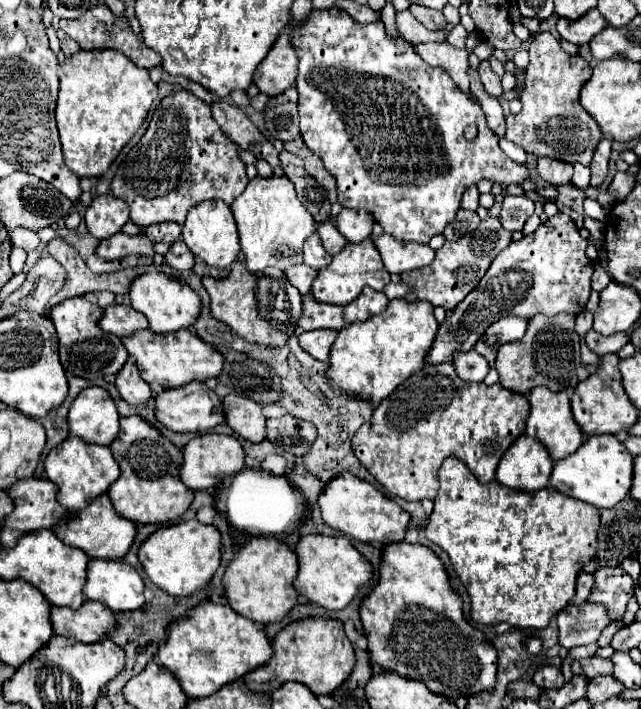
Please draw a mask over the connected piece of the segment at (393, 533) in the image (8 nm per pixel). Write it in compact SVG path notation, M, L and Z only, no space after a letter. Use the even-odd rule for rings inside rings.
M342 473L336 479L332 479L318 497L318 505L322 509L322 519L326 525L364 543L390 545L404 541L404 535L410 525L408 511L404 511L394 499L384 497L374 485L358 479L352 473Z

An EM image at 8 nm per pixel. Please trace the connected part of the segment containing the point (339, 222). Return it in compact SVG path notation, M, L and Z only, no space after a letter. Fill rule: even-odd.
M342 209L336 217L336 227L346 239L350 239L350 243L360 243L370 237L374 217L366 209Z

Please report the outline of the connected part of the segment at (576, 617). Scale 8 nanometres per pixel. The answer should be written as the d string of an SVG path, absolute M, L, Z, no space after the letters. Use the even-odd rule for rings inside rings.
M600 603L568 605L558 613L560 645L566 649L596 643L602 629L612 623L610 611Z

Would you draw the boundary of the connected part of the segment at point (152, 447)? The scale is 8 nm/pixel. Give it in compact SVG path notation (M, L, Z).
M138 415L120 419L120 433L114 441L114 459L120 465L120 479L110 487L108 497L114 509L134 523L174 523L190 507L194 493L180 481L182 451L156 427Z

